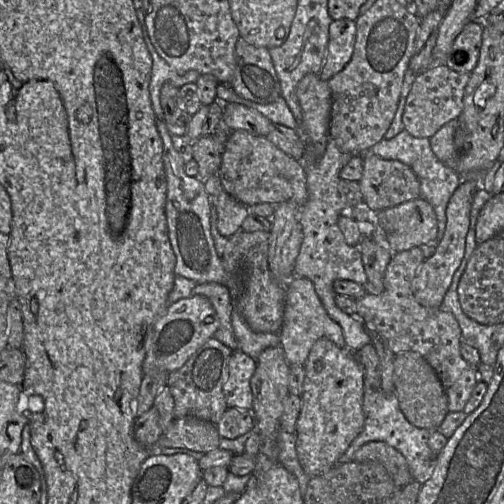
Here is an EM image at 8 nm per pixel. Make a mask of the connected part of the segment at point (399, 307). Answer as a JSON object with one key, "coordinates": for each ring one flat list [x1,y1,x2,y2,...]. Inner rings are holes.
{"coordinates":[[420,247,395,253,384,278,384,291,379,295,367,293,356,299,357,315,364,319,366,327,384,337,392,352,397,355,406,351,417,352,432,366,439,377,448,399,450,412,464,410,476,384,479,381,478,368,469,364,461,354,462,331,454,315,439,309,431,309,419,304,412,292,412,281,425,261]]}

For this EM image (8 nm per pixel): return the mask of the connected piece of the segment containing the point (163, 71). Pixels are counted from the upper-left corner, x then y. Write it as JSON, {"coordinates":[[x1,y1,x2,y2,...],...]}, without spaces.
{"coordinates":[[143,8,136,10,140,23,143,39,152,58,151,78,149,92,152,109,157,119,163,119,163,110,160,103,160,90,164,83,169,82,177,88,188,83,196,83,200,74,195,70,189,70,185,74,178,74,155,50,148,35,145,25]]}

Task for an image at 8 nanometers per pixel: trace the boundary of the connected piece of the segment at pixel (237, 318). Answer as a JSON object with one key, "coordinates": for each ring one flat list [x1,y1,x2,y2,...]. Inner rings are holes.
{"coordinates":[[236,310,232,312,232,327,238,350,248,354,256,361,265,349,280,345,279,333,253,331]]}

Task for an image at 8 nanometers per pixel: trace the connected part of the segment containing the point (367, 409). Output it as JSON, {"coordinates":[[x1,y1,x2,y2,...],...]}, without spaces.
{"coordinates":[[369,382,364,394,363,412,365,418,363,430,339,458,338,464,353,461,354,454,364,444,371,441,382,441,402,453,407,460,414,481,425,483,431,477,436,466,437,453,434,453,428,445,432,431,418,428,407,420,395,392,384,392,381,388,370,386]]}

